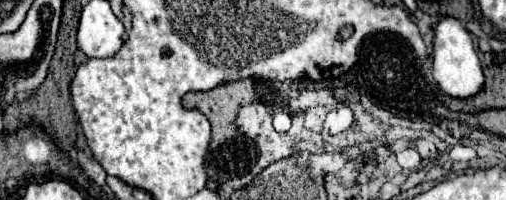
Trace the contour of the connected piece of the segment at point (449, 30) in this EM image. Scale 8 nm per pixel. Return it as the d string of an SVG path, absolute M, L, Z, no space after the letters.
M440 16L434 24L434 44L432 44L432 56L434 56L434 80L440 86L440 90L452 98L470 98L470 94L478 94L482 90L484 74L482 64L478 60L474 42L470 32L462 26L460 20L452 16Z

